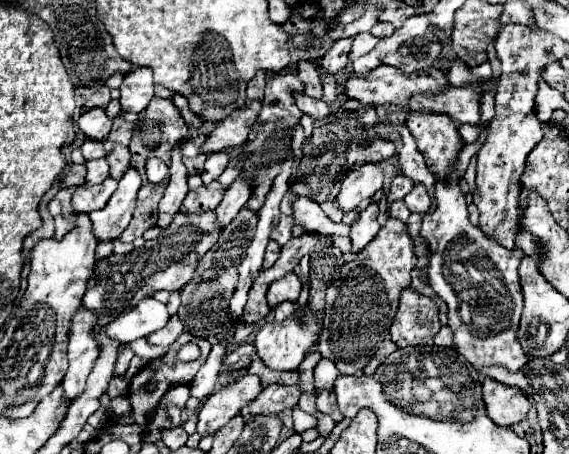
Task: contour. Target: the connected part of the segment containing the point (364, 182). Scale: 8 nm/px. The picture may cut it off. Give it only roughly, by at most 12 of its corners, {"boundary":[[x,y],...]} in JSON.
{"boundary":[[379,163],[349,171],[337,195],[343,213],[357,211],[383,185]]}

